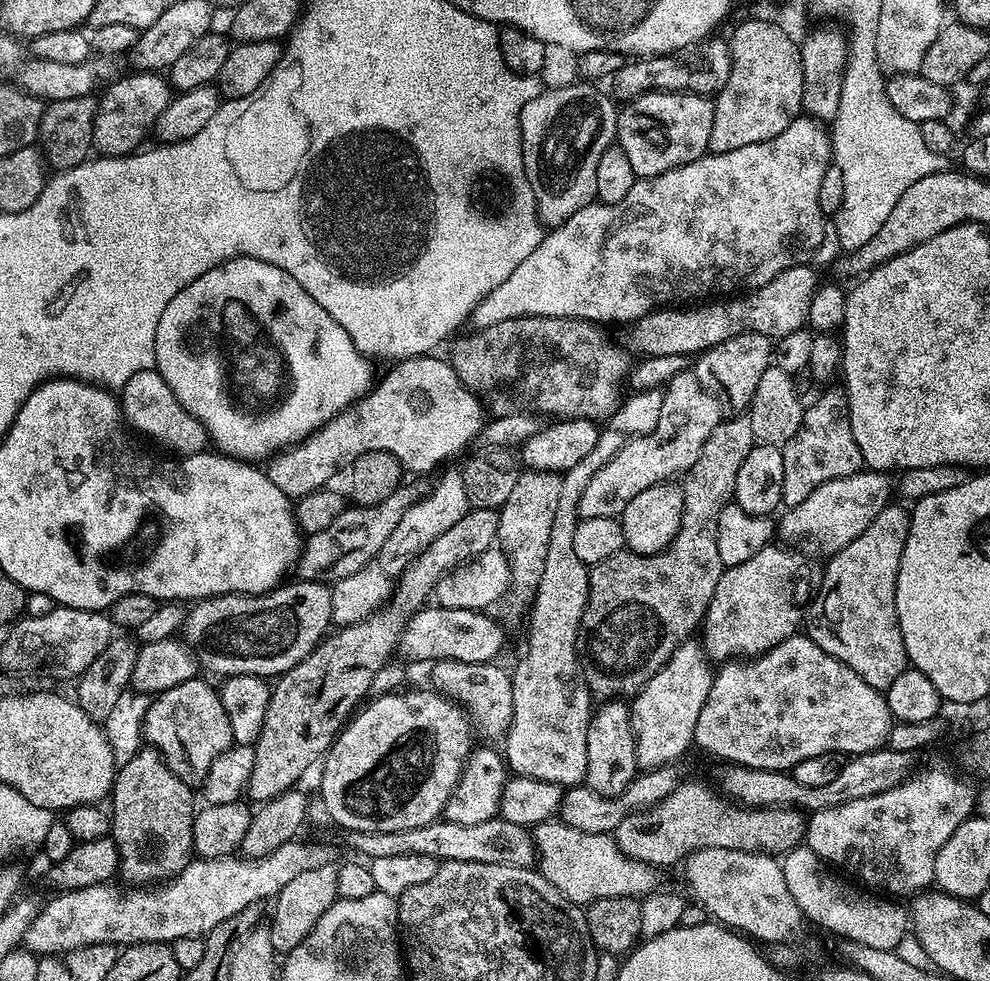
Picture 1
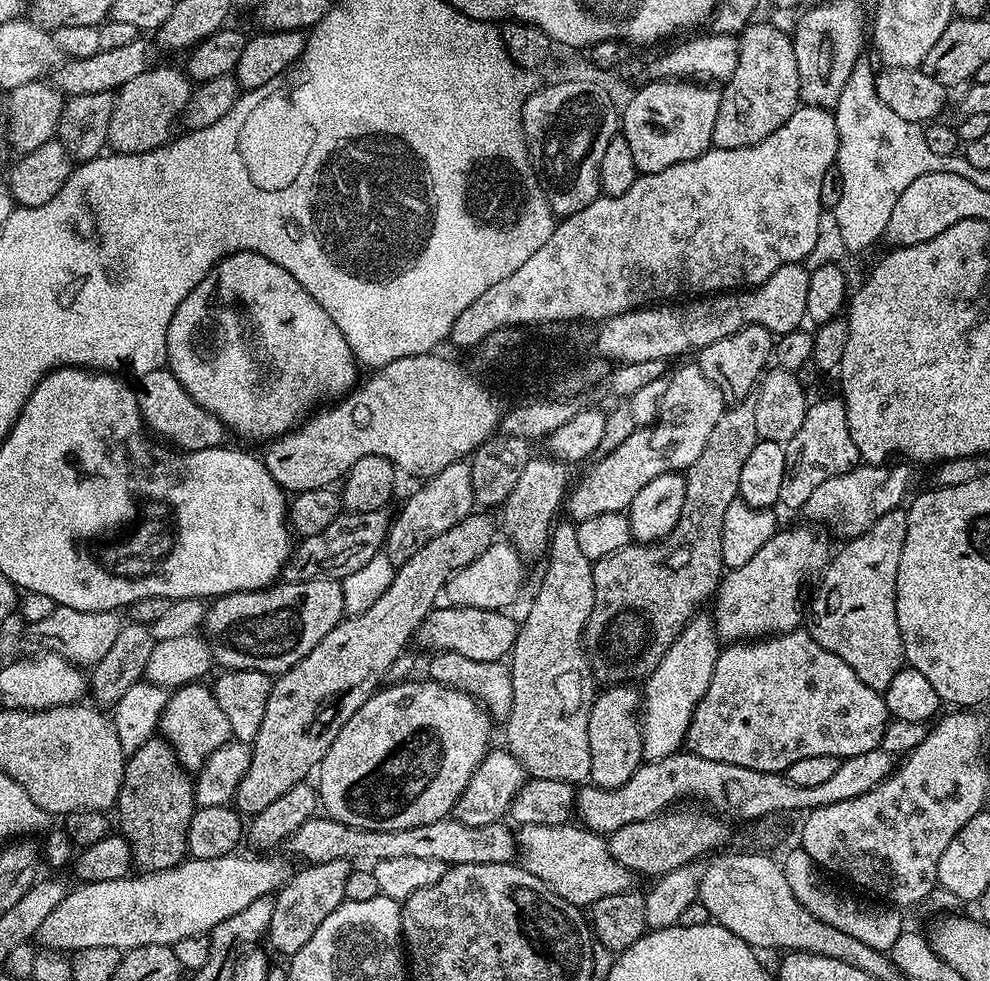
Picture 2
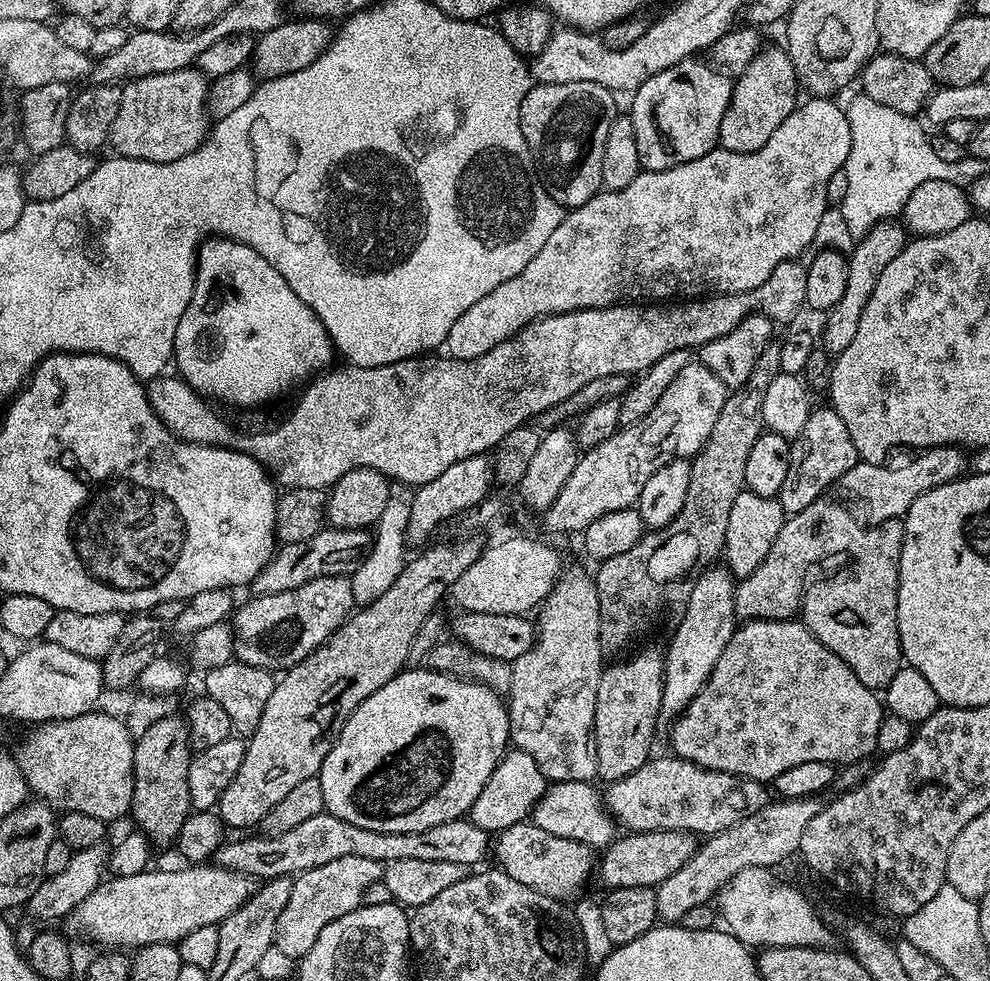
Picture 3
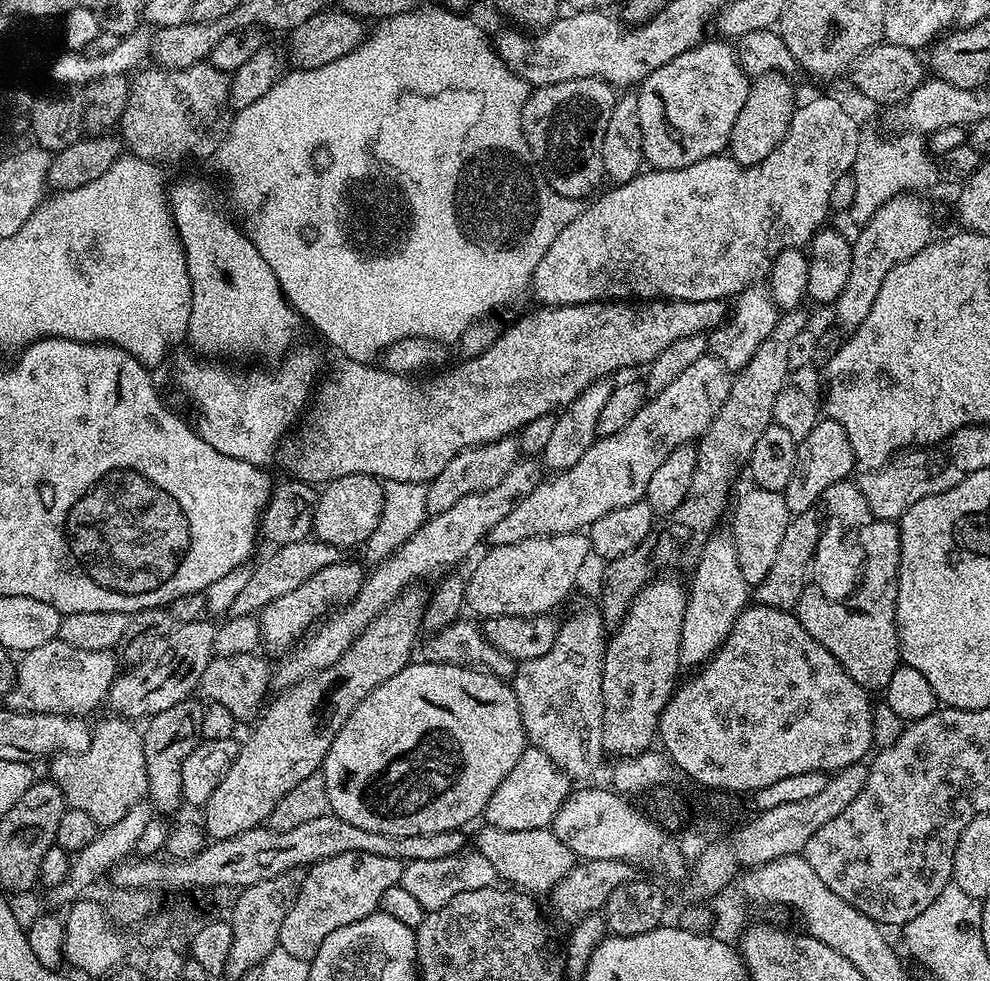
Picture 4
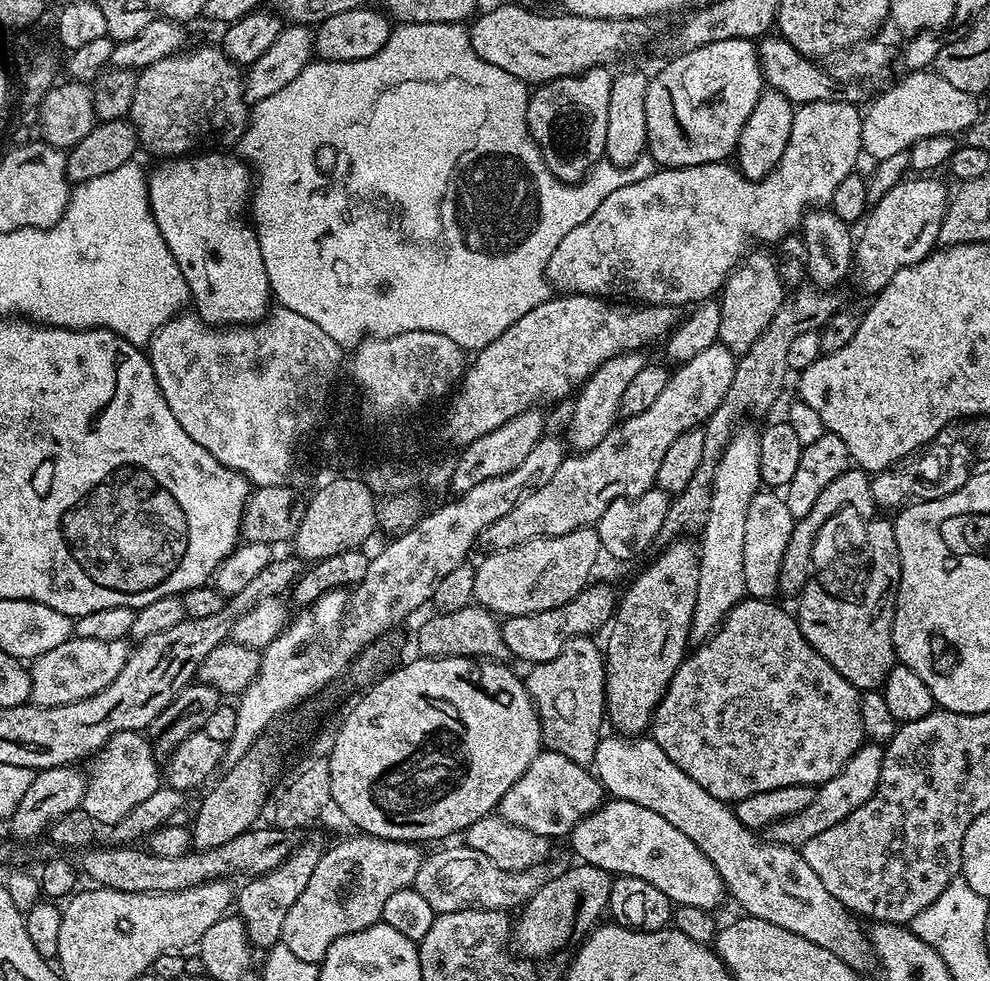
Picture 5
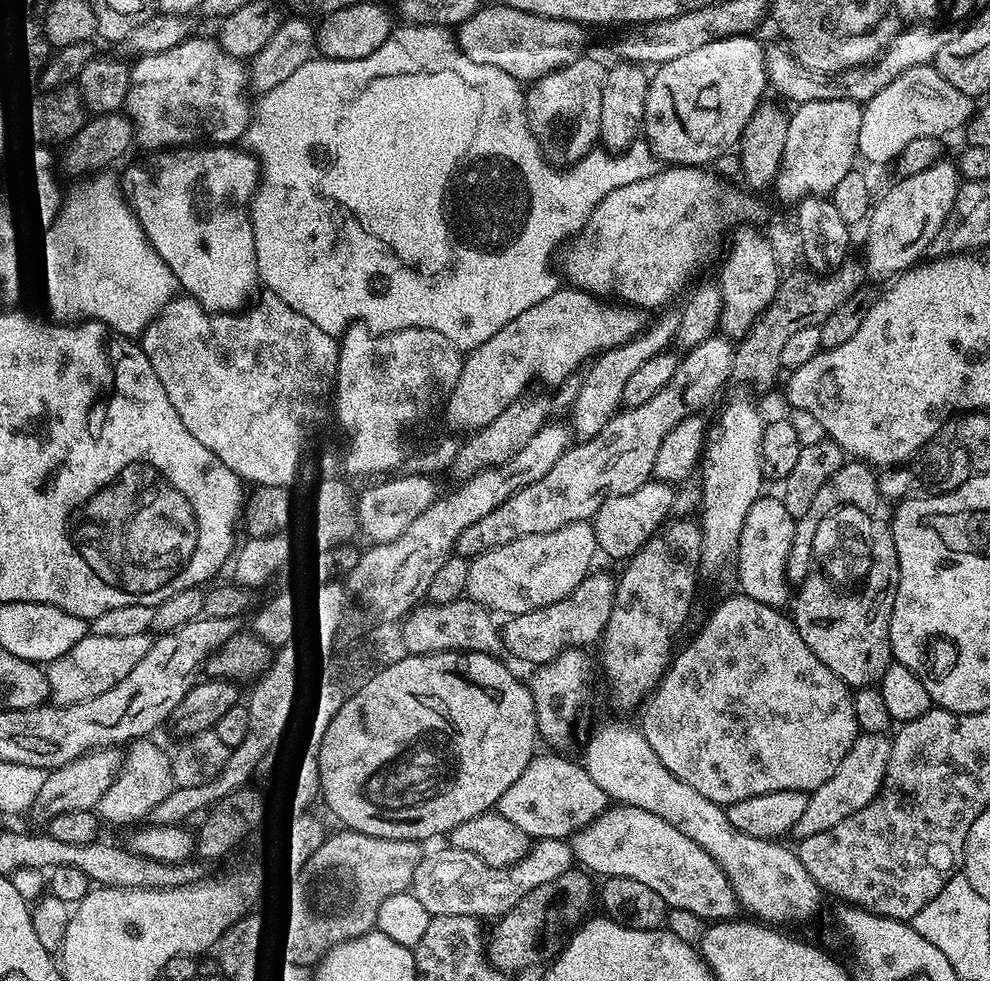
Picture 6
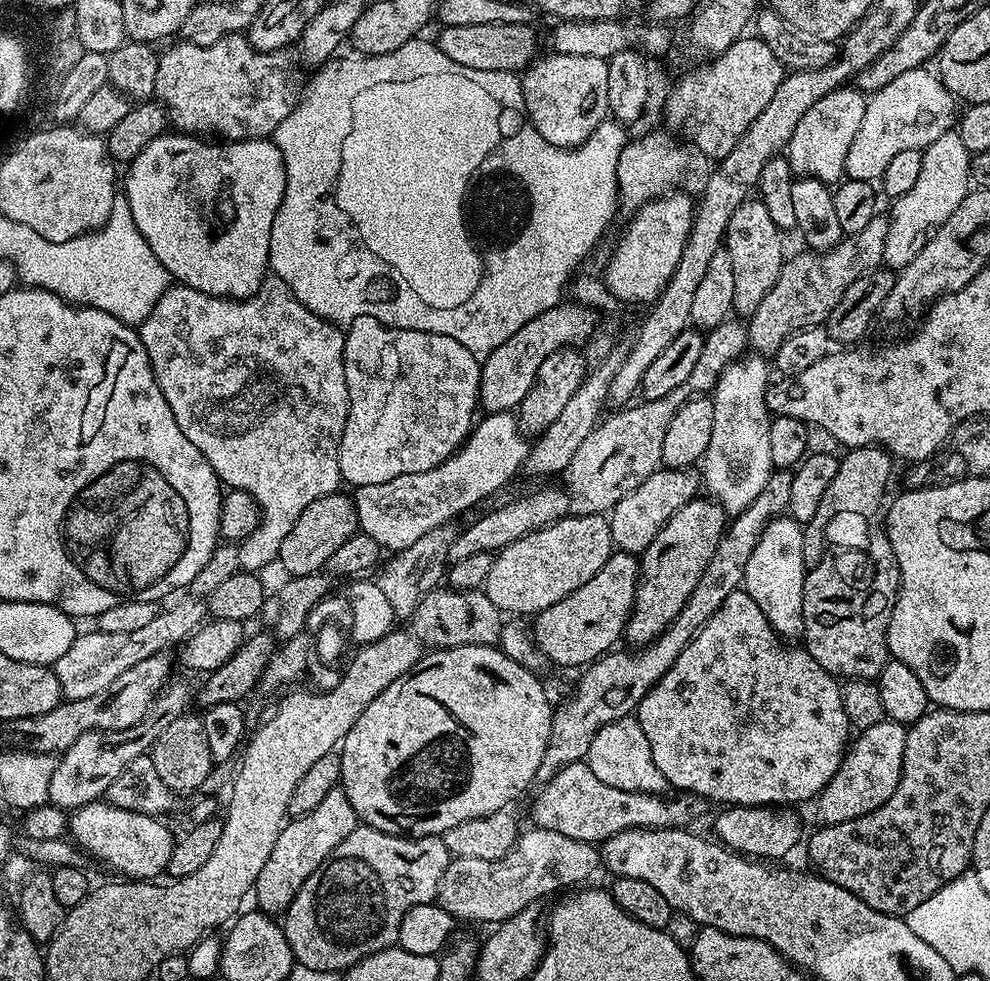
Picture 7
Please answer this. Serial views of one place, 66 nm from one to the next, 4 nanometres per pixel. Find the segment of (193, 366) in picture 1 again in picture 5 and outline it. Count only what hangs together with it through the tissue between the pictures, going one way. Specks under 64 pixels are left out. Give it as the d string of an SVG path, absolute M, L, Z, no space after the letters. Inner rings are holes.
M204 150L199 154L189 154L175 158L164 158L159 161L160 164L147 177L148 181L148 211L152 213L152 221L158 226L158 230L166 246L168 253L174 258L182 278L186 282L190 293L191 303L196 303L194 308L195 315L199 316L206 324L213 326L235 326L238 324L251 324L255 321L265 319L270 311L270 293L268 290L268 279L264 273L264 257L260 254L260 243L256 237L253 225L246 219L246 205L250 200L250 189L253 187L254 180L250 175L249 165L245 164L243 159L235 155L227 156L224 150Z

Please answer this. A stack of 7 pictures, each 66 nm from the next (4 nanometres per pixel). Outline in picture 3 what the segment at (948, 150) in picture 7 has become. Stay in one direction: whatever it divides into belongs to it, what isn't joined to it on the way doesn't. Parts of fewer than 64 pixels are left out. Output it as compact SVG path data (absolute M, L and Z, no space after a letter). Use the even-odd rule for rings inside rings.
M883 220L882 223L874 225L865 236L855 241L856 249L848 256L845 293L842 294L841 301L832 307L823 319L825 322L820 344L829 355L837 356L850 346L850 341L854 338L855 331L858 330L862 310L869 301L870 294L873 293L879 274L886 270L886 265L891 259L898 258L905 243L905 229L892 220Z

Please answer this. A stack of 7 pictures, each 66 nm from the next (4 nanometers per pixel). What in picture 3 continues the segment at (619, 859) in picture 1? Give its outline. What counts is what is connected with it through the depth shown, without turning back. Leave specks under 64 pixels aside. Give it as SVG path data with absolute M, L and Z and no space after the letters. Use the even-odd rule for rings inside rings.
M531 822L515 824L499 832L494 840L494 856L495 852L496 860L500 863L497 864L499 871L526 886L530 886L530 890L538 890L538 894L546 894L561 902L571 901L571 896L576 896L583 890L584 883L591 876L593 879L594 869L598 864L594 849L589 844L583 844L574 838L558 838L558 834L546 834L546 830L542 830L538 825Z

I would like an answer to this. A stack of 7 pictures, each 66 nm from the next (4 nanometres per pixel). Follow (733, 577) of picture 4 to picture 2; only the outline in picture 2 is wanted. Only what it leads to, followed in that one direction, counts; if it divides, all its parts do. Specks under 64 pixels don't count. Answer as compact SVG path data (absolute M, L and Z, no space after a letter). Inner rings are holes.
M698 612L680 631L662 662L647 677L641 711L643 754L647 761L661 760L683 747L694 710L709 688L719 653L720 639L716 635L713 617L709 613Z

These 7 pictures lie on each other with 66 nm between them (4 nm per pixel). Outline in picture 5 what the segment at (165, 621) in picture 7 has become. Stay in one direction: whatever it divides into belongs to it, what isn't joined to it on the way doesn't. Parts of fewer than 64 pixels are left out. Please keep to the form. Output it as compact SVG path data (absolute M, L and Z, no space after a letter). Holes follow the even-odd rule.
M73 638L67 640L62 646L56 646L42 656L31 661L32 695L31 703L40 708L46 706L62 706L73 704L79 700L90 698L118 678L122 668L126 666L130 655L129 641L127 639L114 642L98 642L90 638Z

